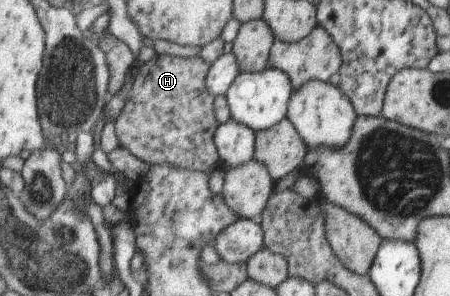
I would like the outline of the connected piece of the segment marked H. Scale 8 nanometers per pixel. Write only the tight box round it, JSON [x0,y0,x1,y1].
[115,54,221,173]

